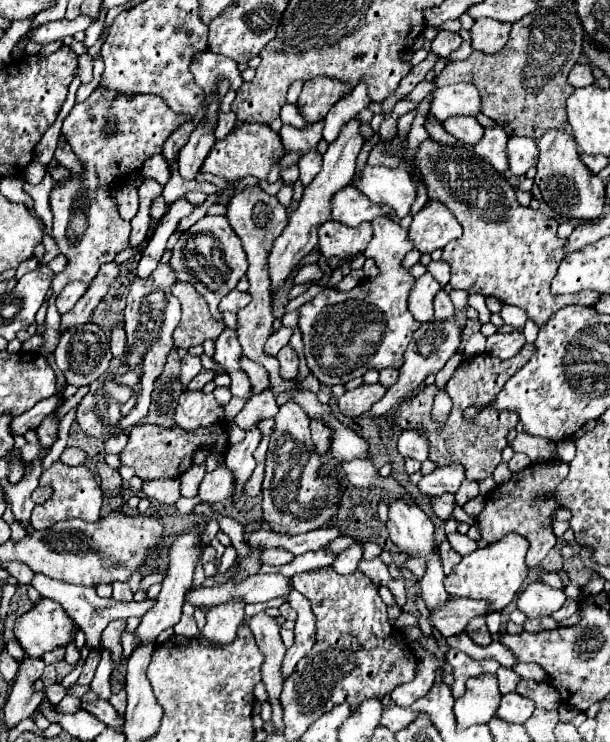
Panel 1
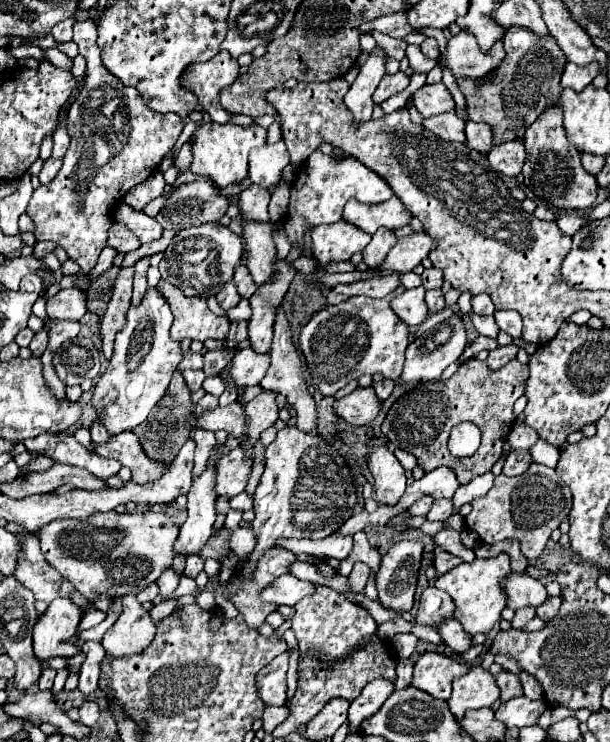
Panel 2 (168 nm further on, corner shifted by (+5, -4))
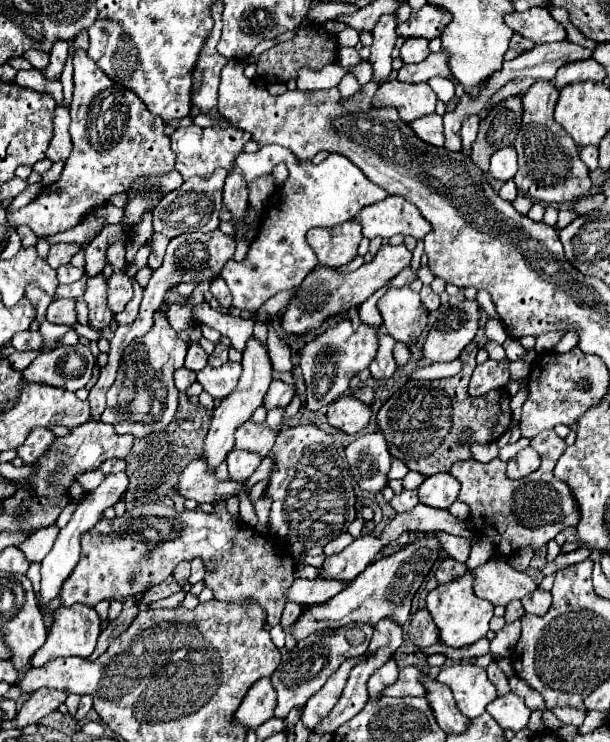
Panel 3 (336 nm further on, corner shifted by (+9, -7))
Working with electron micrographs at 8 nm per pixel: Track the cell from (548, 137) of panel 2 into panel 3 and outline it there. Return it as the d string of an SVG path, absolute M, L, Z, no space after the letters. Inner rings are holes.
M537 79L521 97L523 121L515 139L515 151L519 155L519 171L515 175L515 183L519 193L525 193L535 201L575 203L575 199L589 195L591 179L587 165L579 159L579 147L575 147L575 141L553 119L557 95L559 89L553 85L553 81Z

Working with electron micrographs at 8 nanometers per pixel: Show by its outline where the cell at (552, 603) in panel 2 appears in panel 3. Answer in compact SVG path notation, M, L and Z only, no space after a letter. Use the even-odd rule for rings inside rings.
M535 589L535 593L529 597L529 599L525 599L525 601L521 601L523 603L523 609L525 609L525 613L535 613L535 615L543 615L549 607L551 607L551 593L549 591L543 591L543 589Z

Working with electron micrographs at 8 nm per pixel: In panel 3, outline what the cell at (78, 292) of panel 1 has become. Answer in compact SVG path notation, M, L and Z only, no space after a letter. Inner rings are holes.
M57 299L47 309L47 319L57 325L73 325L75 317L75 301L73 299Z

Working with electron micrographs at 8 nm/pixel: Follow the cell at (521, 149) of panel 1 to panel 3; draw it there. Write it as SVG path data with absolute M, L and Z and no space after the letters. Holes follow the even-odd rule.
M513 147L507 149L499 149L493 157L491 157L491 167L489 167L489 175L499 179L499 181L509 181L513 179L517 173L517 153Z

